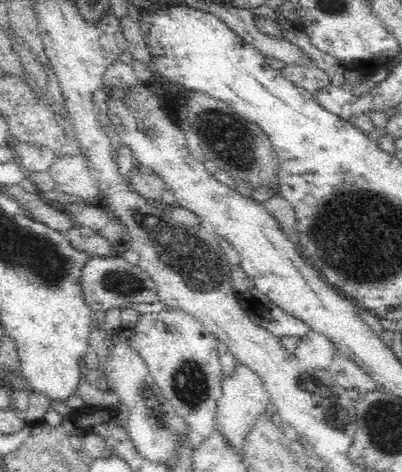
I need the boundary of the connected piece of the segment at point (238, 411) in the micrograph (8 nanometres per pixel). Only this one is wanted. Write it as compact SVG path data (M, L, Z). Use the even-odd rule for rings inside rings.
M236 360L236 370L230 377L224 377L222 382L222 396L217 402L217 413L215 416L215 430L227 440L232 450L243 452L244 439L255 426L258 416L267 412L271 405L269 392L265 389L262 379L247 366Z

